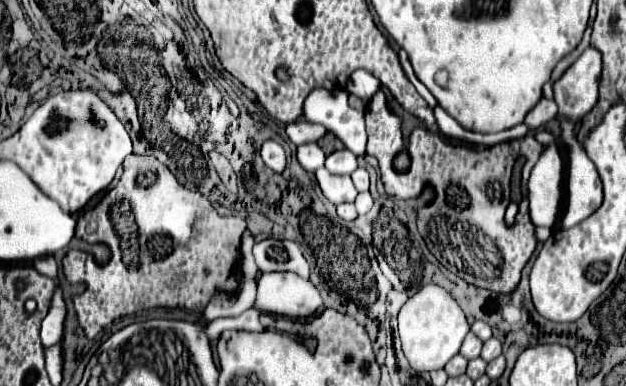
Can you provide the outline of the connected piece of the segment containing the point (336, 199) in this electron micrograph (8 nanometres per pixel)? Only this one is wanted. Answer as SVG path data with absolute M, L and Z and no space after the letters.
M319 168L315 174L317 174L319 188L323 190L323 196L329 202L341 204L341 202L353 202L355 200L357 190L351 182L351 176L335 176L335 174L327 172L325 168Z

